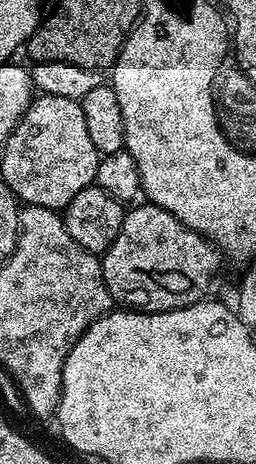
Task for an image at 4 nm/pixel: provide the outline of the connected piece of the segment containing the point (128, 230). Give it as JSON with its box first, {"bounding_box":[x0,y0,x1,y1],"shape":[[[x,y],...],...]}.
{"bounding_box":[102,203,220,312],"shape":[[[140,203],[132,206],[137,208],[129,207],[125,211],[118,238],[114,238],[114,242],[110,242],[110,246],[102,254],[102,274],[106,290],[110,290],[113,301],[125,309],[137,312],[165,312],[209,299],[211,292],[208,291],[220,272],[220,249],[205,236],[198,235],[182,222],[178,222],[174,214],[162,210],[157,204]]]}

